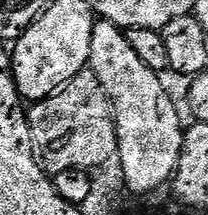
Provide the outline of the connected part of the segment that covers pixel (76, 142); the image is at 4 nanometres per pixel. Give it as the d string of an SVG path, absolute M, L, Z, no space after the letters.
M88 68L69 80L55 95L32 103L27 115L42 167L50 175L71 169L96 170L117 152L113 103L106 87Z

